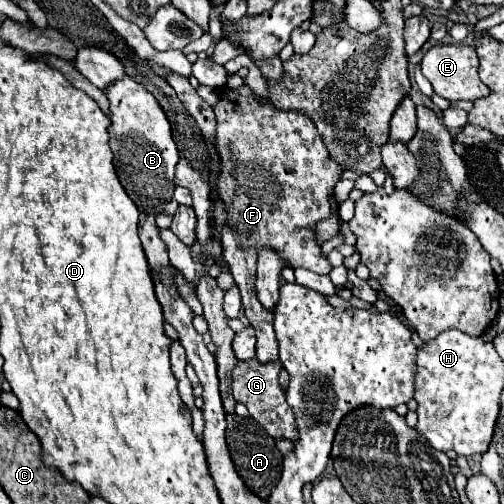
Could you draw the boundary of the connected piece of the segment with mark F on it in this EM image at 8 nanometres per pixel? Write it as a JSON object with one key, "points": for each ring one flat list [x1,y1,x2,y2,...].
{"points":[[249,86,225,88,219,94,215,110,215,148,219,152,221,170,217,178,217,194,225,204,227,224,235,230,241,248,255,248,257,252,267,248,279,254,279,258,291,268,307,268,317,274,329,274,331,264,321,252,315,228,321,220,333,214,331,196,335,184,341,180,343,166,337,164,325,148,317,128,297,110,277,110,267,102,261,102]]}

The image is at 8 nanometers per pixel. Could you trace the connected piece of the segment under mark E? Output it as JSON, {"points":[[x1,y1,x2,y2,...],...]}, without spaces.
{"points":[[437,44,433,46,421,60,421,72,423,76,431,82,433,90,449,100,449,102,457,102,457,100,477,100,477,98,485,98,489,94,489,88,481,82,479,74,477,74,477,54,473,50,473,46,455,46,455,44]]}

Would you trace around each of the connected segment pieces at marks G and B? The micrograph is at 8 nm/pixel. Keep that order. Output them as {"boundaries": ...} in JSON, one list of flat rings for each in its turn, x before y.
{"boundaries":[[[257,358,237,362,231,378,233,378,233,396,237,402,243,402,251,414,253,420,257,420,273,438,287,438,295,440,297,438,297,428,293,426,293,412,289,410,289,404,285,402,285,392,277,384,281,364,279,362,259,362]],[[129,76,117,82,113,90,107,90,107,98,111,102,109,146,113,150,113,166,119,182,139,212,157,216,173,198,173,178,179,162,179,150,173,142,169,120,165,118,161,106,157,106,155,98,149,96,149,92]]]}

